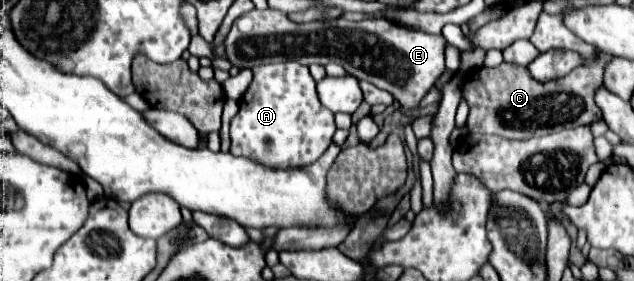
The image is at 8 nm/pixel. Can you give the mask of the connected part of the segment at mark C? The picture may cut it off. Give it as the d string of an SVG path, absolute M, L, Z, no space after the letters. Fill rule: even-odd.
M604 54L596 62L578 66L568 76L558 78L558 80L550 80L550 82L538 82L528 74L528 70L524 66L516 66L516 64L508 64L508 62L502 62L496 68L480 68L474 74L466 76L466 80L462 84L462 98L470 106L466 128L468 128L468 132L476 132L476 134L494 134L494 136L502 136L508 140L524 140L524 138L532 138L532 136L560 132L566 128L570 130L576 126L586 126L586 124L596 122L598 118L602 120L600 110L594 102L594 94L602 86L604 66L610 60L612 60L612 56Z

